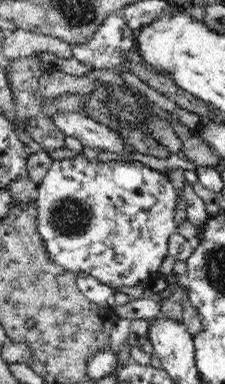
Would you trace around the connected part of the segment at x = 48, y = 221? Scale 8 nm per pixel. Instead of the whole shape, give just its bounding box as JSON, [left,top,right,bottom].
[36,154,177,290]

